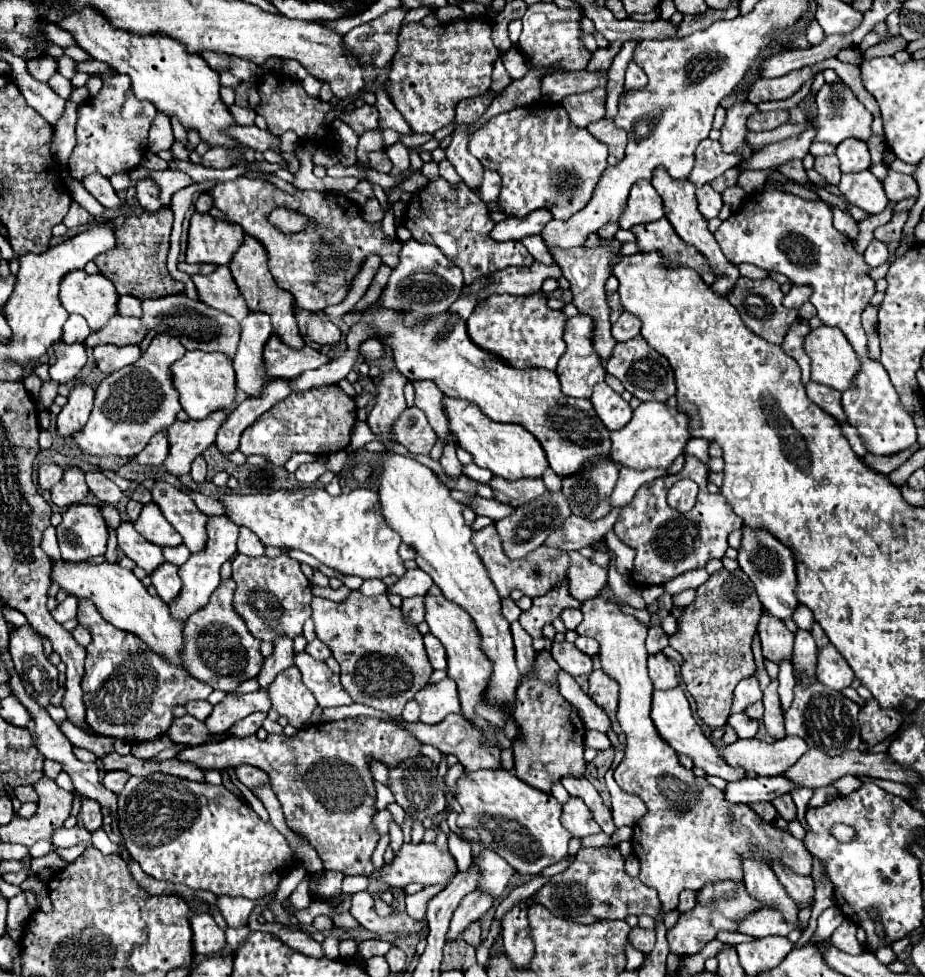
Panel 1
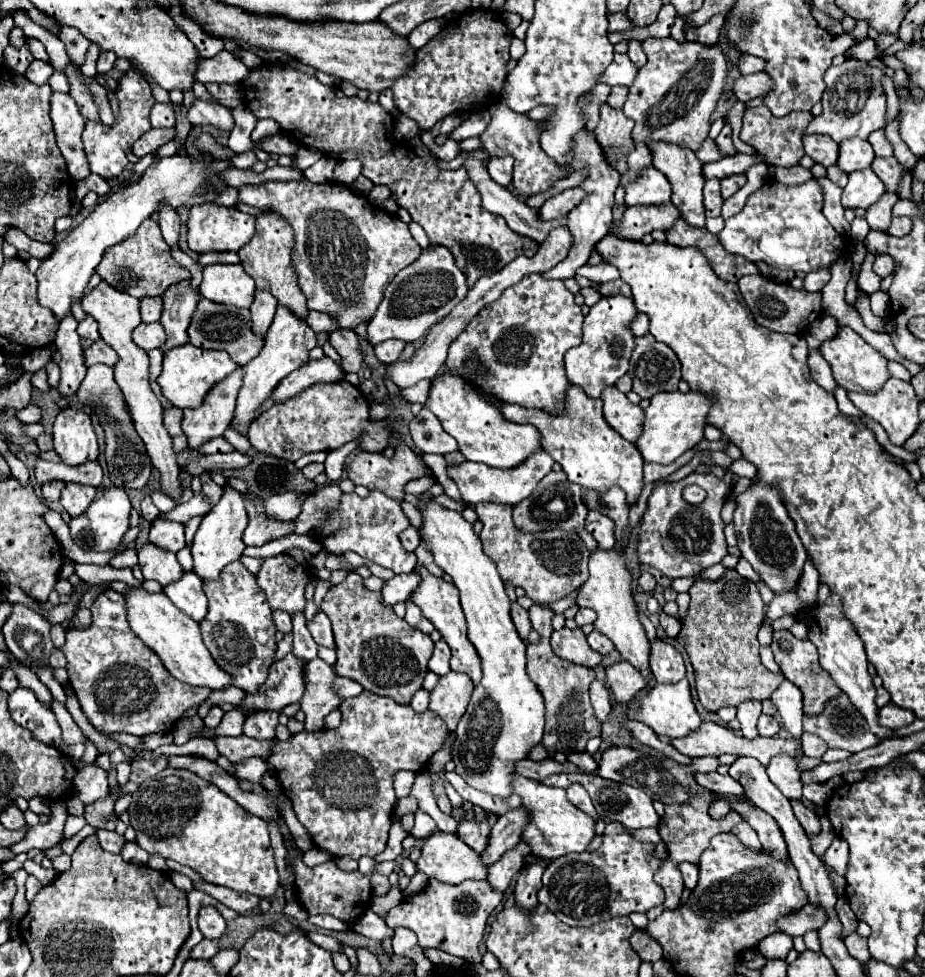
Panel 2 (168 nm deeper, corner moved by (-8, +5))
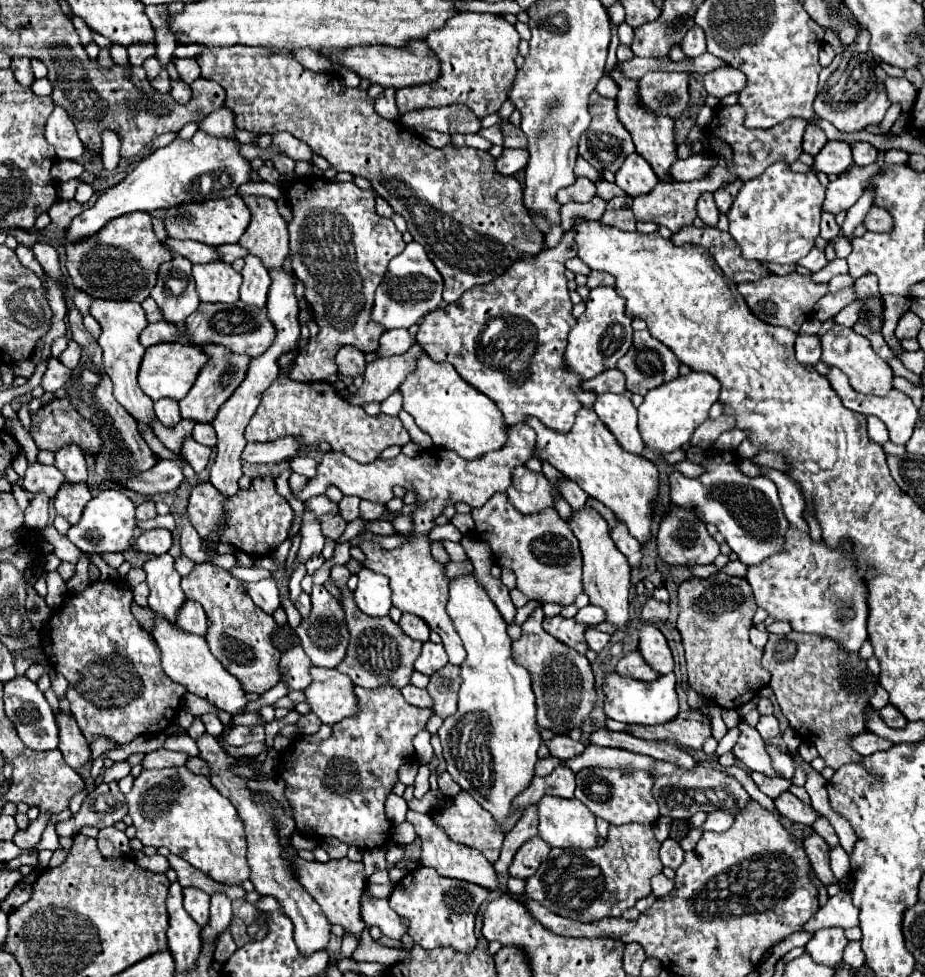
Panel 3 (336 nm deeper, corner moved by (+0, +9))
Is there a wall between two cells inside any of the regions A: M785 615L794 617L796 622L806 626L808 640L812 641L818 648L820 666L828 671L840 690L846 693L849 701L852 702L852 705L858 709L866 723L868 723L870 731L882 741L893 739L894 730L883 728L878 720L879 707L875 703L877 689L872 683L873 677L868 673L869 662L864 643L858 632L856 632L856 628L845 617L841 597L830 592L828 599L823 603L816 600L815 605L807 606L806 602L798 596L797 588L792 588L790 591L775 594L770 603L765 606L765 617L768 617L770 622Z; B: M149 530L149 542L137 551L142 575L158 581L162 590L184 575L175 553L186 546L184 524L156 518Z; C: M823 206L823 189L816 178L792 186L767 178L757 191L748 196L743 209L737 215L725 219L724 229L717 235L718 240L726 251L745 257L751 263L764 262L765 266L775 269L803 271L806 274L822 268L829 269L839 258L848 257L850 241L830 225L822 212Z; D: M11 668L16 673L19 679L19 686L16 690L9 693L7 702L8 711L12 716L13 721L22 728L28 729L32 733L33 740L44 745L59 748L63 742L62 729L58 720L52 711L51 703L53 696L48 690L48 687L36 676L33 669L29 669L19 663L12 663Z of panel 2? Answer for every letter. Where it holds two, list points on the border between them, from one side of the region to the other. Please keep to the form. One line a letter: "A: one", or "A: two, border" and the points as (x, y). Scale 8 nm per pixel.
A: one
B: two, border (149, 542), (162, 548), (174, 554)
C: one
D: two, border (18, 686), (30, 689), (41, 701), (50, 706)

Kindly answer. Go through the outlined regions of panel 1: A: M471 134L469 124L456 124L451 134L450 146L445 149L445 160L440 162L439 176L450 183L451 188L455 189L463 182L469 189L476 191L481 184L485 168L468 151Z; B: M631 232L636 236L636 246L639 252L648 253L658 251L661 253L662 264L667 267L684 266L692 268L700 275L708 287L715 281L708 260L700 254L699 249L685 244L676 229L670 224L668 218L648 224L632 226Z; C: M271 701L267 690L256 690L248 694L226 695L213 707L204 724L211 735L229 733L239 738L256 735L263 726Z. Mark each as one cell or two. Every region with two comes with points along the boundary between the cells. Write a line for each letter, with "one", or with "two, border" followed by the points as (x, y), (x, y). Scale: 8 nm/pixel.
A: two, border (445, 159), (455, 169), (462, 181)
B: one
C: two, border (266, 713), (264, 711), (253, 711), (246, 717), (239, 719), (228, 730), (229, 732)

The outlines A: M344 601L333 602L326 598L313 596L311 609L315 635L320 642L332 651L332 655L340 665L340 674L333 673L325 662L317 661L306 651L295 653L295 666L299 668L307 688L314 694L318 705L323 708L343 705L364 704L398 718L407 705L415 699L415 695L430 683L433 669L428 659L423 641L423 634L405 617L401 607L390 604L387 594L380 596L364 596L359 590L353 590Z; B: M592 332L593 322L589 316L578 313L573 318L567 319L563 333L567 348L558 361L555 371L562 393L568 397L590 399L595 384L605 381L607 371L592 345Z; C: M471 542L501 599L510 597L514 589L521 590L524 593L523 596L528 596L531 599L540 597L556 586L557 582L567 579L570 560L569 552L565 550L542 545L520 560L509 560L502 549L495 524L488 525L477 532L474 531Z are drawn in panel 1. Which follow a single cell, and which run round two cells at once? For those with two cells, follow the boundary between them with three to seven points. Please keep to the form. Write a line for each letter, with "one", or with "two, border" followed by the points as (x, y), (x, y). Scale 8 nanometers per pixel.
A: two, border (339, 674), (341, 686), (353, 701)
B: one
C: one

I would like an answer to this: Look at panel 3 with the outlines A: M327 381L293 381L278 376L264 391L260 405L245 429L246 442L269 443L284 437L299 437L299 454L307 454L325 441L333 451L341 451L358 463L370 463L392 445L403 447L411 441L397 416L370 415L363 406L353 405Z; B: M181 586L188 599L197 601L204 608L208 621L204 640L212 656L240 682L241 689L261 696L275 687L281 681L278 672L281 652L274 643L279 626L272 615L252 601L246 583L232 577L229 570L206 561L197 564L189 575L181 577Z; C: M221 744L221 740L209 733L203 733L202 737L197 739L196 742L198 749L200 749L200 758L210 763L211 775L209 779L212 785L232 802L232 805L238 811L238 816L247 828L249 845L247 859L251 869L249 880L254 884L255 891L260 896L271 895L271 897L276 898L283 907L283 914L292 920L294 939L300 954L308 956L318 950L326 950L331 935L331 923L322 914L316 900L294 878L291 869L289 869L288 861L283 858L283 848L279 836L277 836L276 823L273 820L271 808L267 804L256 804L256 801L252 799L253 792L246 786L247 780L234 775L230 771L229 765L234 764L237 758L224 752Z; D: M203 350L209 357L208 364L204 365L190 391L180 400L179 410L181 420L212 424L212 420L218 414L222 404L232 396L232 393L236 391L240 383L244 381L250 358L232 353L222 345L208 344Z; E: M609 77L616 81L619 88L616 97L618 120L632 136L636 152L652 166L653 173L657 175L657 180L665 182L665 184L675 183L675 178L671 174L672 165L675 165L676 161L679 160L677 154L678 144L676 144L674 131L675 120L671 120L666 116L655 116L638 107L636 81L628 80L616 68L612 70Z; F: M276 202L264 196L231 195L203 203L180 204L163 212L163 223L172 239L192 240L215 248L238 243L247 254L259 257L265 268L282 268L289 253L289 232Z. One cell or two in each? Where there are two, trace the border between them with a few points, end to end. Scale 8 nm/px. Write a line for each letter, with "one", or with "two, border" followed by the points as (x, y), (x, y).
A: one
B: one
C: one
D: one
E: one
F: two, border (241, 198), (250, 213), (250, 219), (238, 242)

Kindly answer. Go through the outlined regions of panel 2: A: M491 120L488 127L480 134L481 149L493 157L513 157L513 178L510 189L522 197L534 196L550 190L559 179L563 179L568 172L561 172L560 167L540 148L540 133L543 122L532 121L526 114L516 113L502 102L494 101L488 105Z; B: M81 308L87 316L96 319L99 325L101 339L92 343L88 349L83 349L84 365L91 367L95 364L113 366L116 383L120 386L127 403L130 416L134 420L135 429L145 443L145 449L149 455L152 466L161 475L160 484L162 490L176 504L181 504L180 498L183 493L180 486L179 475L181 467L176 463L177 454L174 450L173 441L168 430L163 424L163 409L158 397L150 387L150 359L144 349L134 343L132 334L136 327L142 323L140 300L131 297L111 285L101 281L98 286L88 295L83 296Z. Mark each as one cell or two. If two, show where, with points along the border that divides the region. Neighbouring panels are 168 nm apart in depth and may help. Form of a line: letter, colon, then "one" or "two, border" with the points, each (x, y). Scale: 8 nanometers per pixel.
A: one
B: two, border (101, 337), (117, 355), (117, 360), (112, 365)

